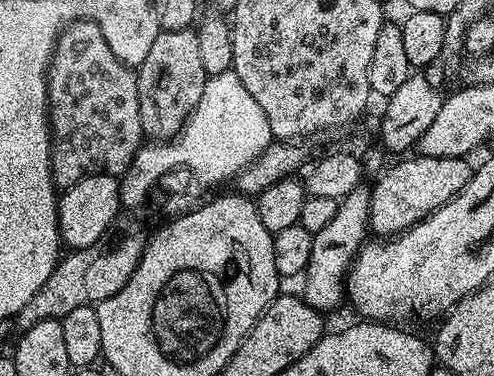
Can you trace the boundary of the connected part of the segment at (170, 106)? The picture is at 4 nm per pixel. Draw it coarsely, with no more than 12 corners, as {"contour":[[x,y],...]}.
{"contour":[[196,29],[161,30],[136,67],[141,132],[176,139],[203,96]]}

